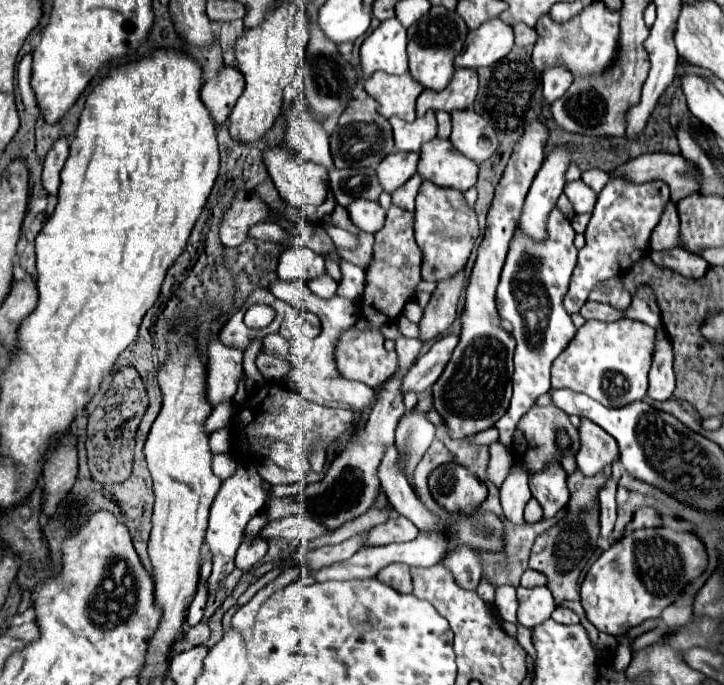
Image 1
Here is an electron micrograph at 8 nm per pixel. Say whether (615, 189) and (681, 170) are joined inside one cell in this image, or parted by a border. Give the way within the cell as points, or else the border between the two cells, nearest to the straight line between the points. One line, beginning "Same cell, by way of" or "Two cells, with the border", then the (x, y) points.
Two cells, with the border (610, 179), (619, 178), (632, 184), (645, 184), (652, 180), (661, 180), (668, 184), (671, 199)

